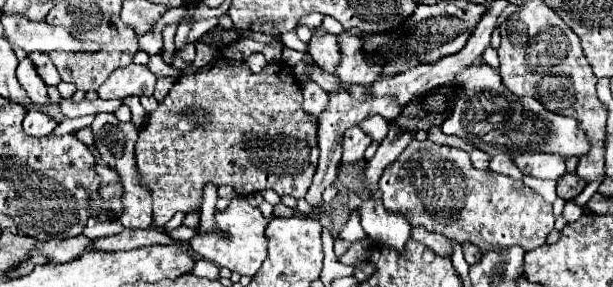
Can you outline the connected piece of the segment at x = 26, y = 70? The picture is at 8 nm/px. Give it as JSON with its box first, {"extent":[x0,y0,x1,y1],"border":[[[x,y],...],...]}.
{"extent":[17,58,51,108],"border":[[[23,58],[17,68],[19,68],[19,70],[17,70],[17,80],[21,82],[23,90],[29,94],[29,98],[33,100],[33,104],[37,104],[39,108],[51,106],[51,100],[49,100],[49,96],[47,96],[47,86],[45,86],[45,82],[37,76],[33,64],[29,64],[29,60]]]}

